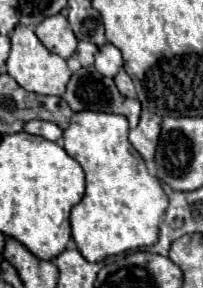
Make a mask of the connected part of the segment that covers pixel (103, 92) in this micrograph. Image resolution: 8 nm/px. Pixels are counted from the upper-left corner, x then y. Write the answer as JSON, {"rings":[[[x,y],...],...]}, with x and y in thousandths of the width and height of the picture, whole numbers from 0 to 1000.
{"rings":[[[463,233],[394,240],[345,267],[335,309],[305,330],[355,385],[522,385],[591,392],[640,420],[640,448],[680,434],[690,351],[601,337],[542,267],[493,260]]]}

